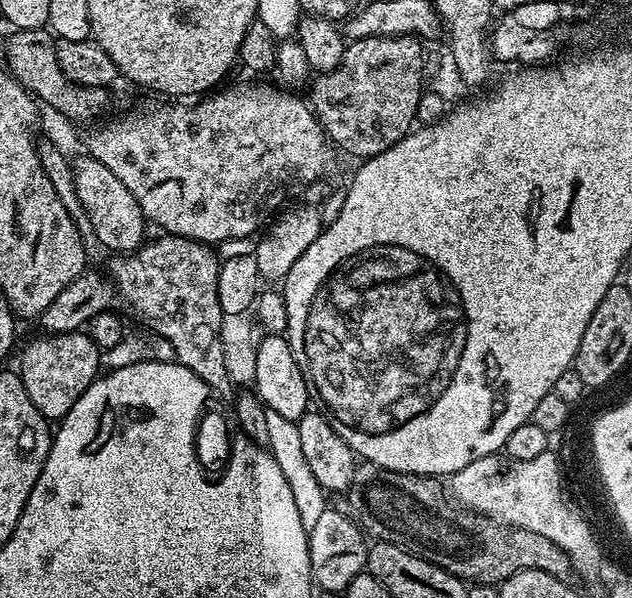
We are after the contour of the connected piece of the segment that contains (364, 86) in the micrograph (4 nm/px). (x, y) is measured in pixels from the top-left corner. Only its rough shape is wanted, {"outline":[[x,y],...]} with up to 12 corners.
{"outline":[[416,36],[349,40],[307,103],[342,153],[409,135]]}

